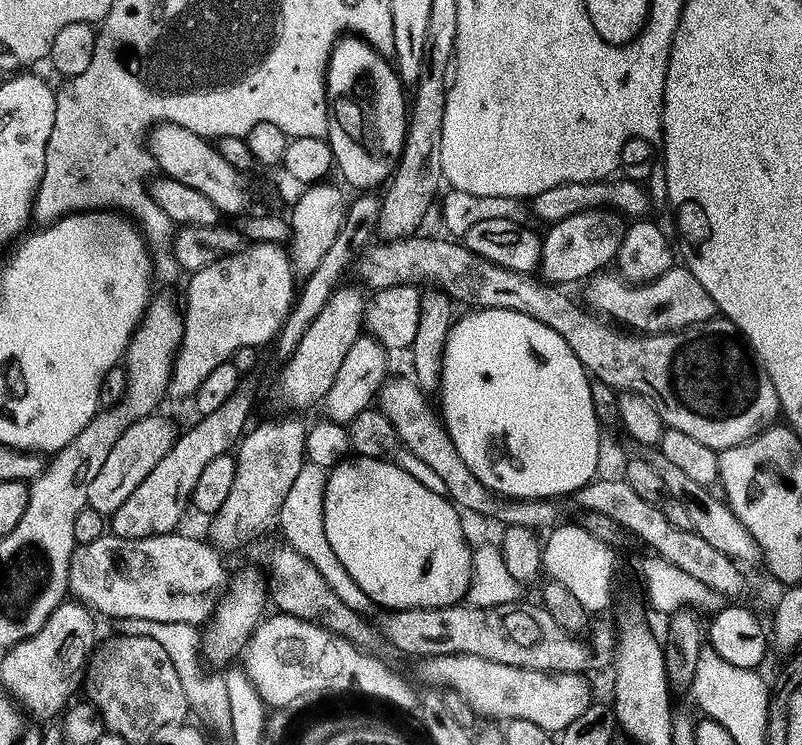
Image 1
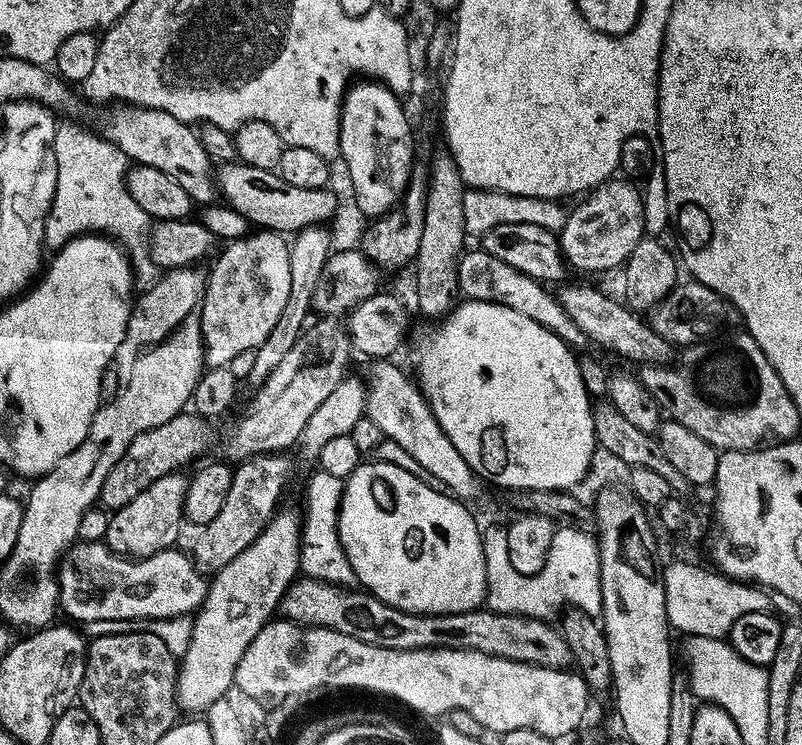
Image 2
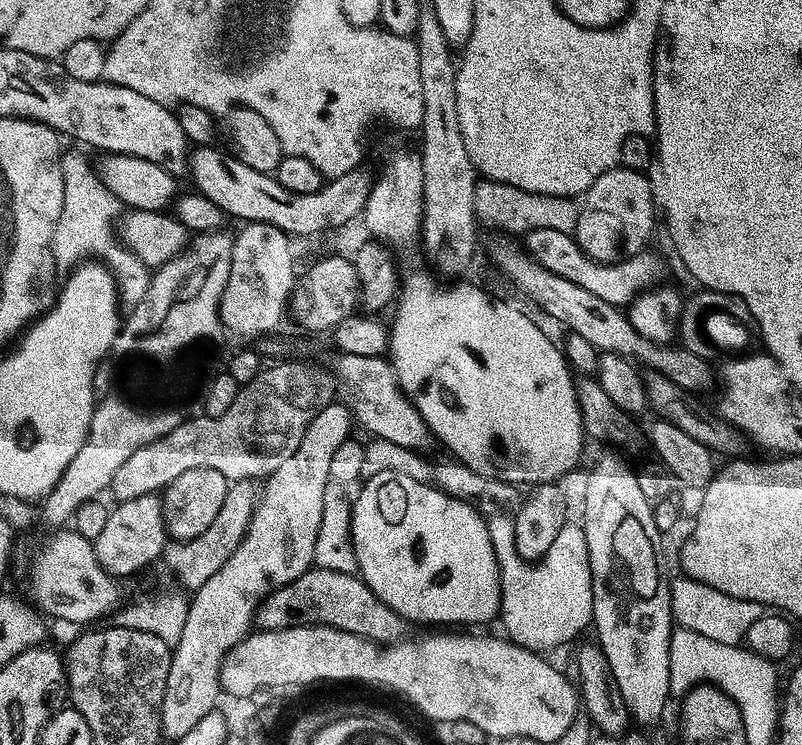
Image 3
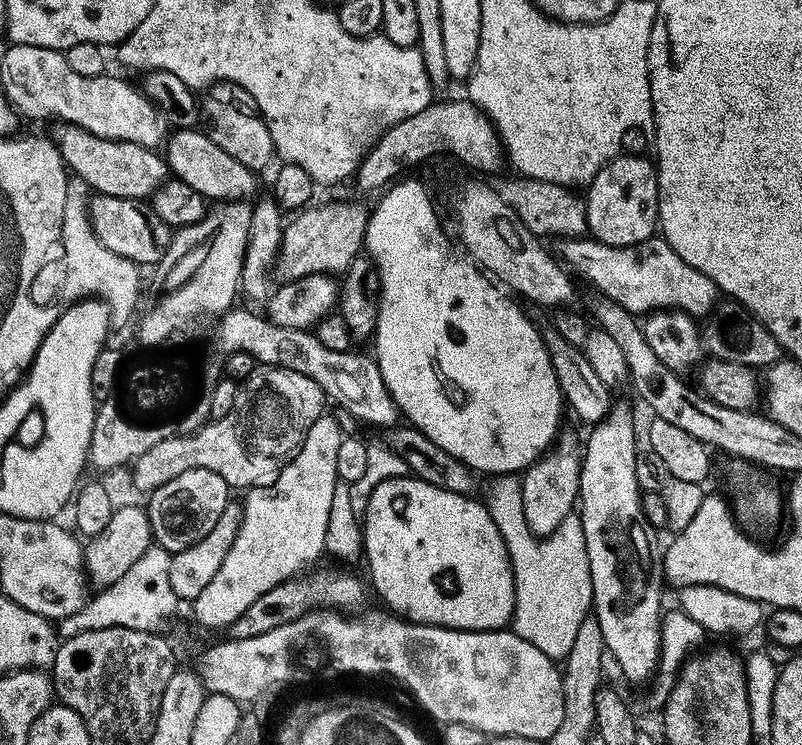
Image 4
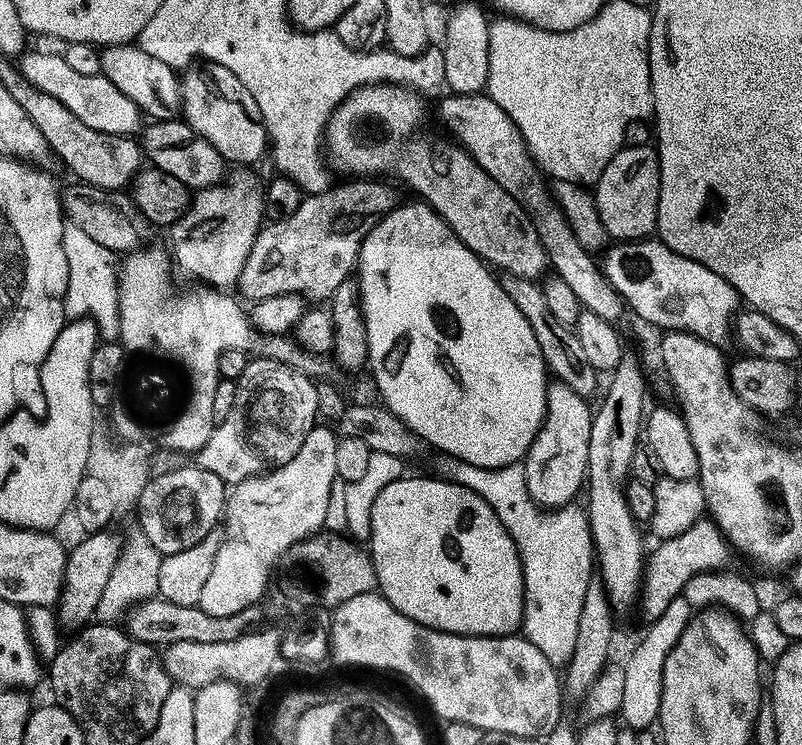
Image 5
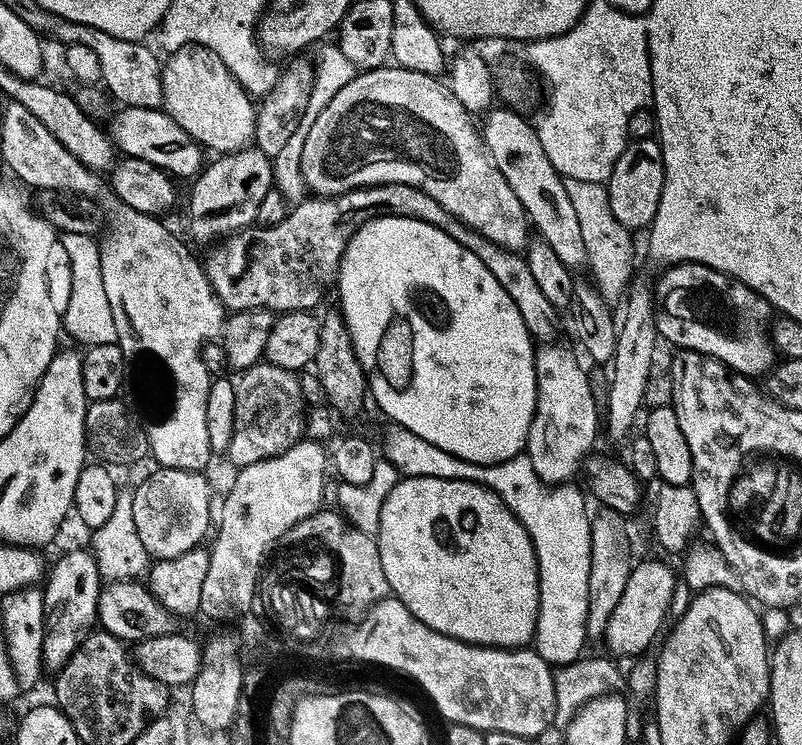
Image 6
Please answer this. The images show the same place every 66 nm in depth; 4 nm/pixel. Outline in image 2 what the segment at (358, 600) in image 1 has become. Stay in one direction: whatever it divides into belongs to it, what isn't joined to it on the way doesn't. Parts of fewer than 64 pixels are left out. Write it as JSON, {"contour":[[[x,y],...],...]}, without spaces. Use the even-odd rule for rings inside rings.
{"contour":[[[315,471],[306,486],[306,514],[302,526],[301,569],[315,579],[330,581],[340,587],[355,587],[357,578],[346,558],[337,532],[337,514],[343,492],[343,479],[339,476]]]}

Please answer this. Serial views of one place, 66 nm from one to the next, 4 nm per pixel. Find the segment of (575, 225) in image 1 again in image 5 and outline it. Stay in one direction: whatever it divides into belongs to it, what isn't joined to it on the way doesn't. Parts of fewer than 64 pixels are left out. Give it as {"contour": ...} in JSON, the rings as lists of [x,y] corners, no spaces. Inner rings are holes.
{"contour":[[[652,144],[625,146],[610,158],[602,174],[594,181],[594,199],[598,218],[613,241],[642,241],[656,232],[660,197],[660,160]]]}

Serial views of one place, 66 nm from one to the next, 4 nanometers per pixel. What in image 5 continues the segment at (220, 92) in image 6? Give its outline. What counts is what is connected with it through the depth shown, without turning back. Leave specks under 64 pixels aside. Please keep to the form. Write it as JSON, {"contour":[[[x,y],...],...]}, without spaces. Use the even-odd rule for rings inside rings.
{"contour":[[[188,70],[183,73],[180,81],[182,90],[182,119],[185,124],[189,124],[195,132],[222,158],[232,166],[256,166],[256,163],[264,156],[264,151],[269,151],[270,141],[267,131],[255,115],[252,116],[236,100],[231,100],[228,96],[219,96],[214,89],[208,85],[208,80],[200,72]]]}

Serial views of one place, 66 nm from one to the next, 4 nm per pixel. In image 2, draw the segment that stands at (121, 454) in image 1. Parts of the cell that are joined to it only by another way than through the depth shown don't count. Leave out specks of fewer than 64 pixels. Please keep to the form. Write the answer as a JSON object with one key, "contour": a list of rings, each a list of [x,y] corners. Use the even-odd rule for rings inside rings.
{"contour":[[[172,414],[166,422],[155,424],[153,428],[148,428],[145,432],[138,433],[128,444],[128,449],[124,451],[124,456],[106,474],[106,480],[102,482],[99,503],[105,509],[115,510],[126,506],[140,491],[163,475],[180,468],[180,465],[192,460],[204,448],[204,424],[196,416],[184,416],[185,414]]]}

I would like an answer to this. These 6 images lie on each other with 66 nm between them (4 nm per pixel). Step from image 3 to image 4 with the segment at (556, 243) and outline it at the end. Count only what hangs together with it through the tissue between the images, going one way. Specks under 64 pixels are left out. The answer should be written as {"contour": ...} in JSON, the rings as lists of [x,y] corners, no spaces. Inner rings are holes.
{"contour":[[[588,236],[563,237],[557,244],[557,255],[573,273],[578,272],[600,290],[603,297],[616,301],[632,315],[644,316],[652,311],[673,308],[691,316],[702,316],[715,305],[711,280],[683,262],[661,236],[653,236],[630,247],[606,246]]]}

